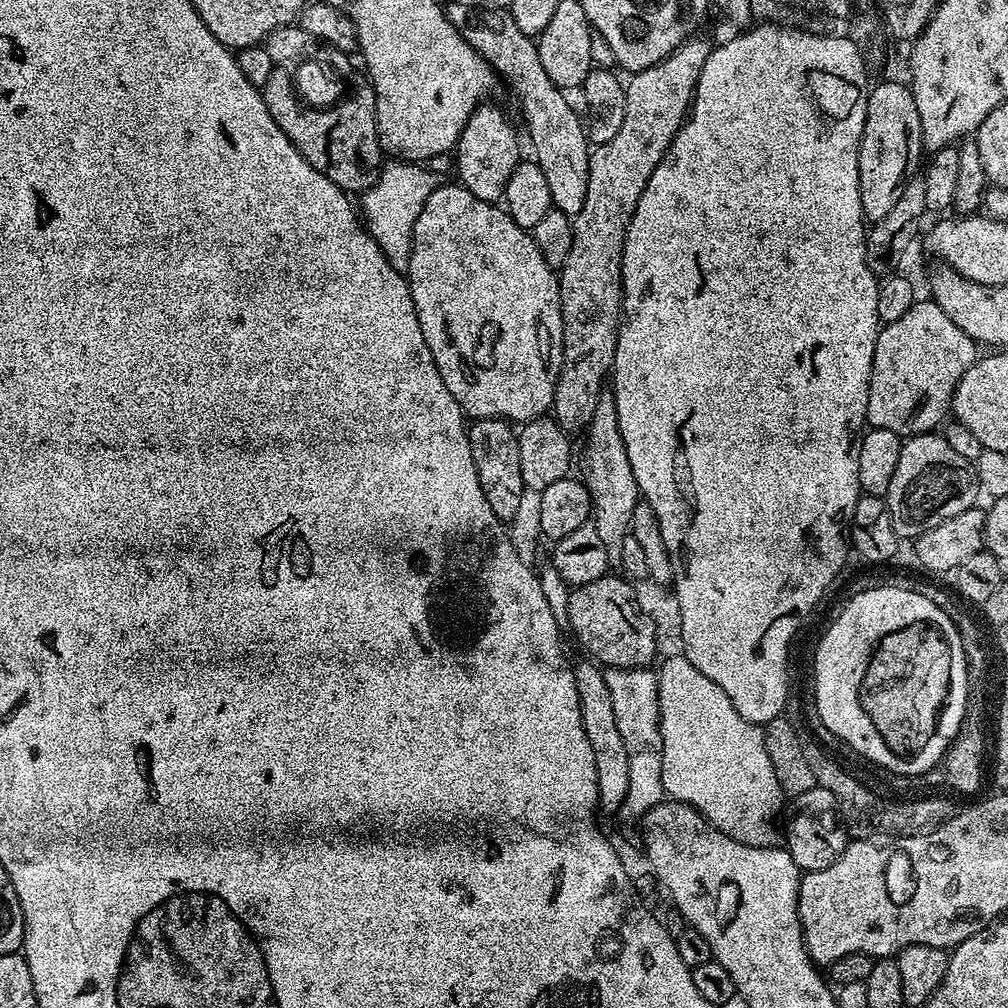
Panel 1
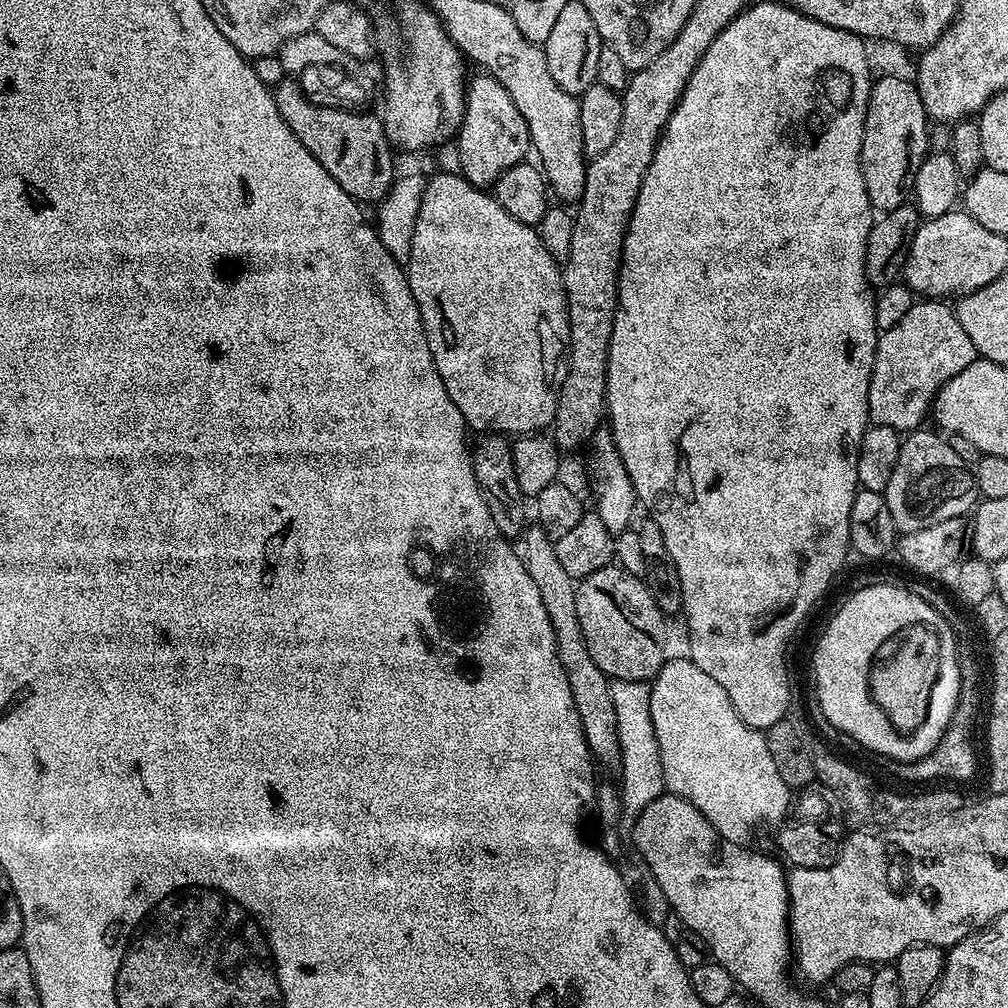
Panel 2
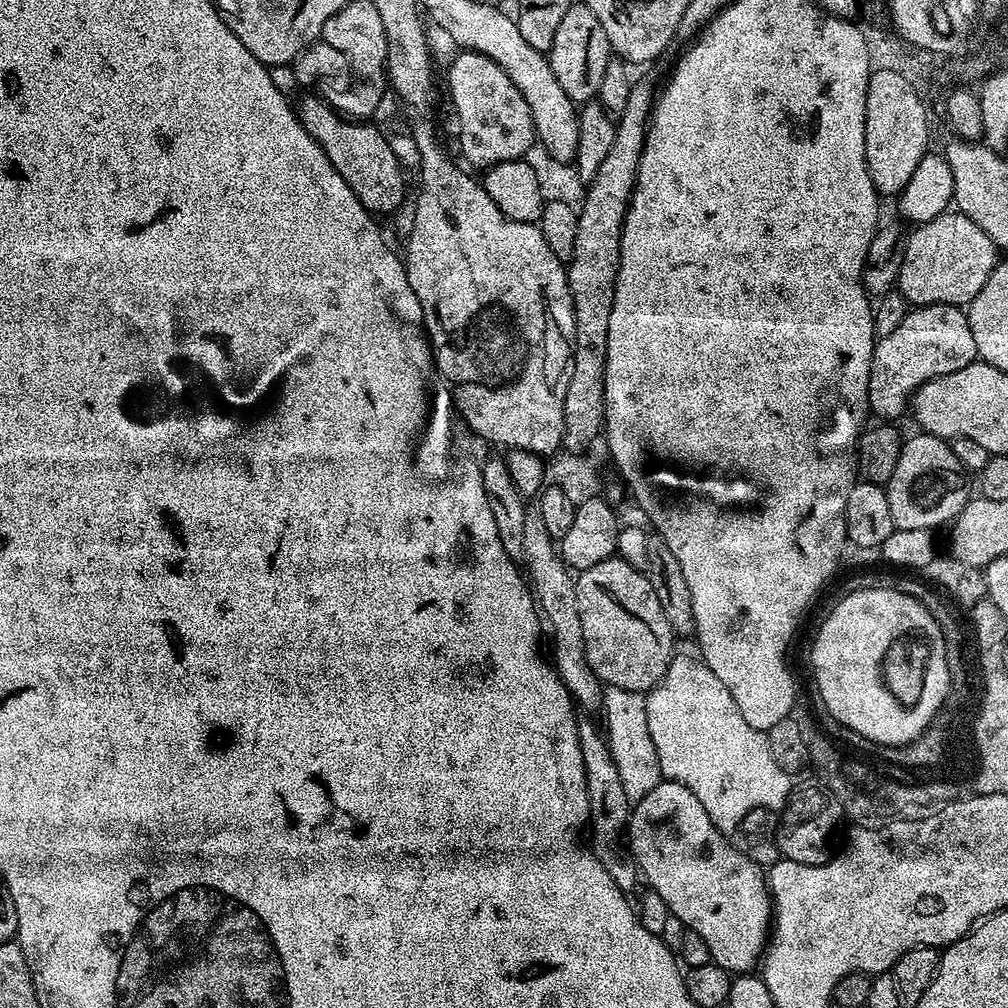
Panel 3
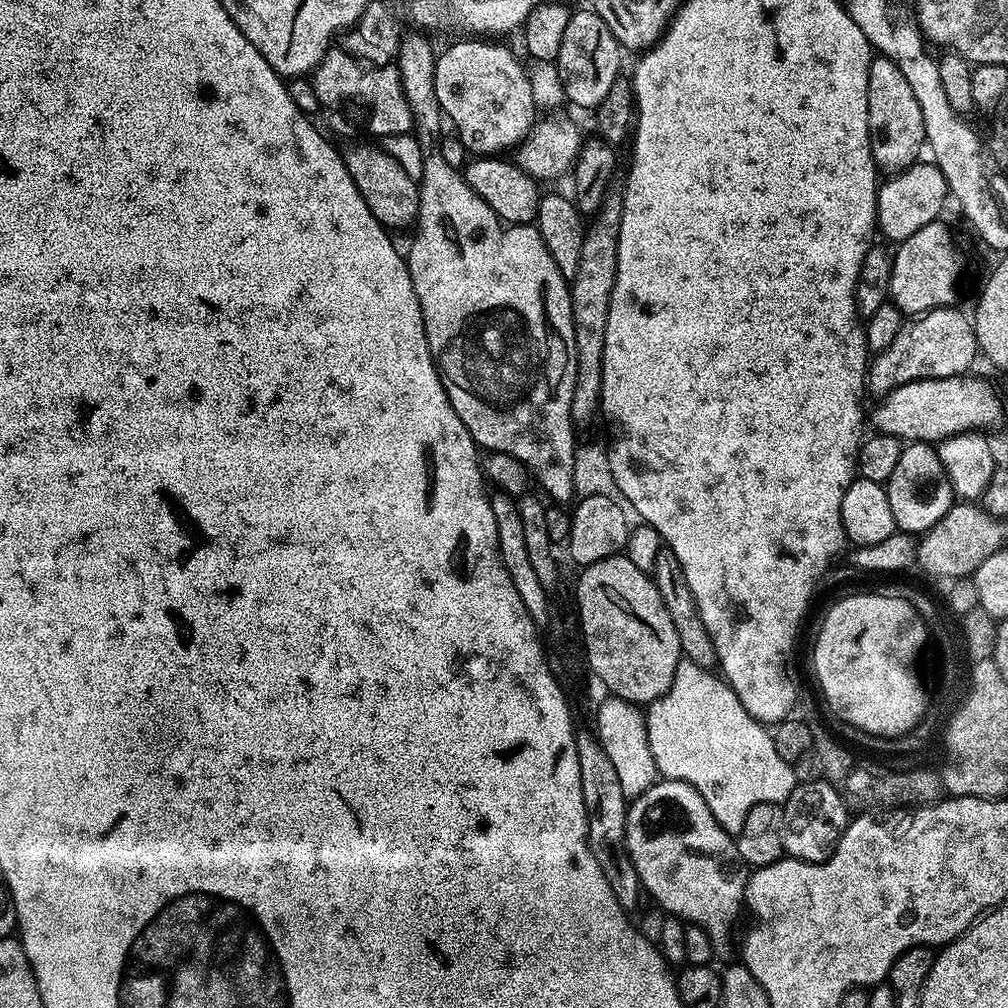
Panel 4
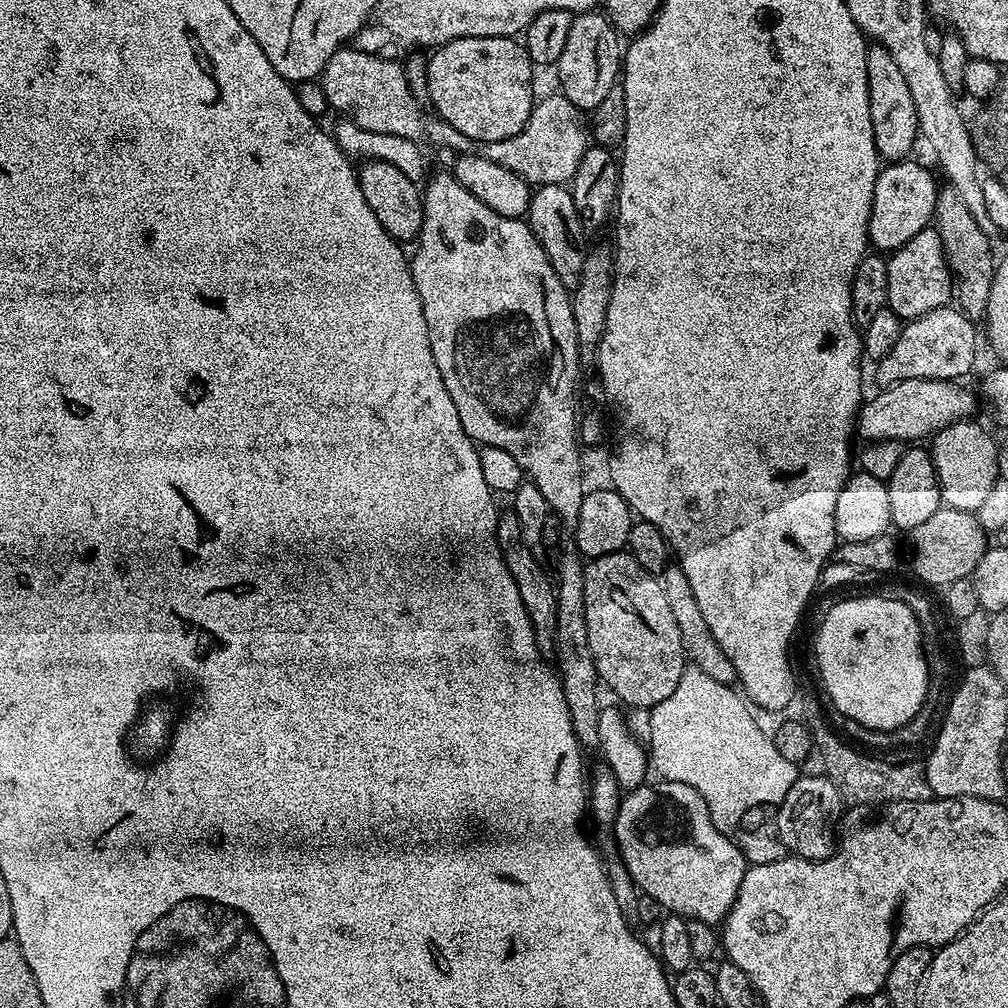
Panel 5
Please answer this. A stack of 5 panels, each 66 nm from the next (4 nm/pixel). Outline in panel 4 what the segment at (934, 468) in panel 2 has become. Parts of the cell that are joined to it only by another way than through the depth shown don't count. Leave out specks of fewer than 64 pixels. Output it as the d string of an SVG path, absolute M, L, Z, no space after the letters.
M928 442L904 444L898 466L894 466L886 487L897 529L909 534L923 534L933 528L954 503L952 482L940 461L939 451Z

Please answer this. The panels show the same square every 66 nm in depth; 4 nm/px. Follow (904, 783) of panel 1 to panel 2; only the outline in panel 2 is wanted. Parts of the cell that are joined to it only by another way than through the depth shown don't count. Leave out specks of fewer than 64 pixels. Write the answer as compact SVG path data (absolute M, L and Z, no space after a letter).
M920 582L924 584L911 585L912 592L918 594L920 598L927 602L928 605L934 606L938 614L942 615L942 618L946 619L951 626L951 630L955 635L956 648L959 654L959 672L960 672L960 686L959 686L959 698L956 703L954 714L951 716L951 722L948 723L947 730L944 731L943 738L941 738L938 746L930 754L924 756L922 759L914 761L887 761L883 766L884 772L888 776L892 776L898 780L904 782L930 782L932 780L950 780L952 782L966 782L976 772L978 768L978 756L976 754L976 748L974 746L974 728L979 720L983 719L983 716L987 713L988 703L991 700L991 669L987 657L982 656L980 652L980 644L976 636L975 630L970 626L966 617L962 616L959 612L961 609L955 604L955 601L941 589L934 589L926 584L926 582Z

